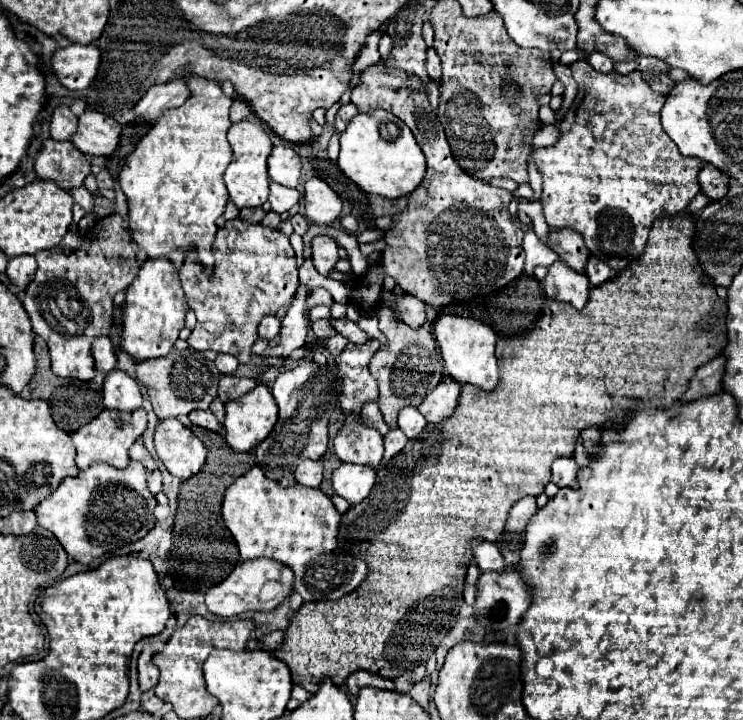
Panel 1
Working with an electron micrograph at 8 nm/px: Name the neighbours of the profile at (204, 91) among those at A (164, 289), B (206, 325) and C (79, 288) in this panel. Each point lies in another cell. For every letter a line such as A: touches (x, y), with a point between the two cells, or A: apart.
A: touches (155, 259)
B: touches (213, 257)
C: touches (132, 239)

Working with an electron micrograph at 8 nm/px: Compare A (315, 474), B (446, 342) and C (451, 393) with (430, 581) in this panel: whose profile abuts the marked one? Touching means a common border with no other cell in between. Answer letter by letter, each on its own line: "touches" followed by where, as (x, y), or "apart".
A: apart
B: touches (498, 365)
C: touches (452, 413)

